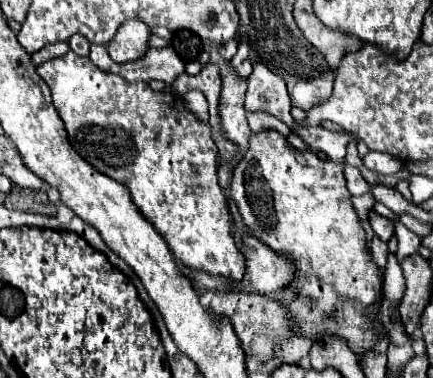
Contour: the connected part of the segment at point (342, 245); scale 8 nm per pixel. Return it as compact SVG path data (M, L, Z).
M263 129L261 133L251 135L249 149L233 171L231 197L235 199L243 223L249 227L253 237L267 243L273 251L287 253L295 259L295 279L291 287L283 289L281 293L281 303L289 309L295 331L313 341L321 339L325 333L339 335L341 339L347 339L349 347L357 355L373 347L377 337L369 321L381 327L377 319L379 307L375 307L381 295L381 269L373 263L373 257L365 247L365 231L351 205L343 165L333 163L331 159L321 159L313 149L297 151L275 129Z

